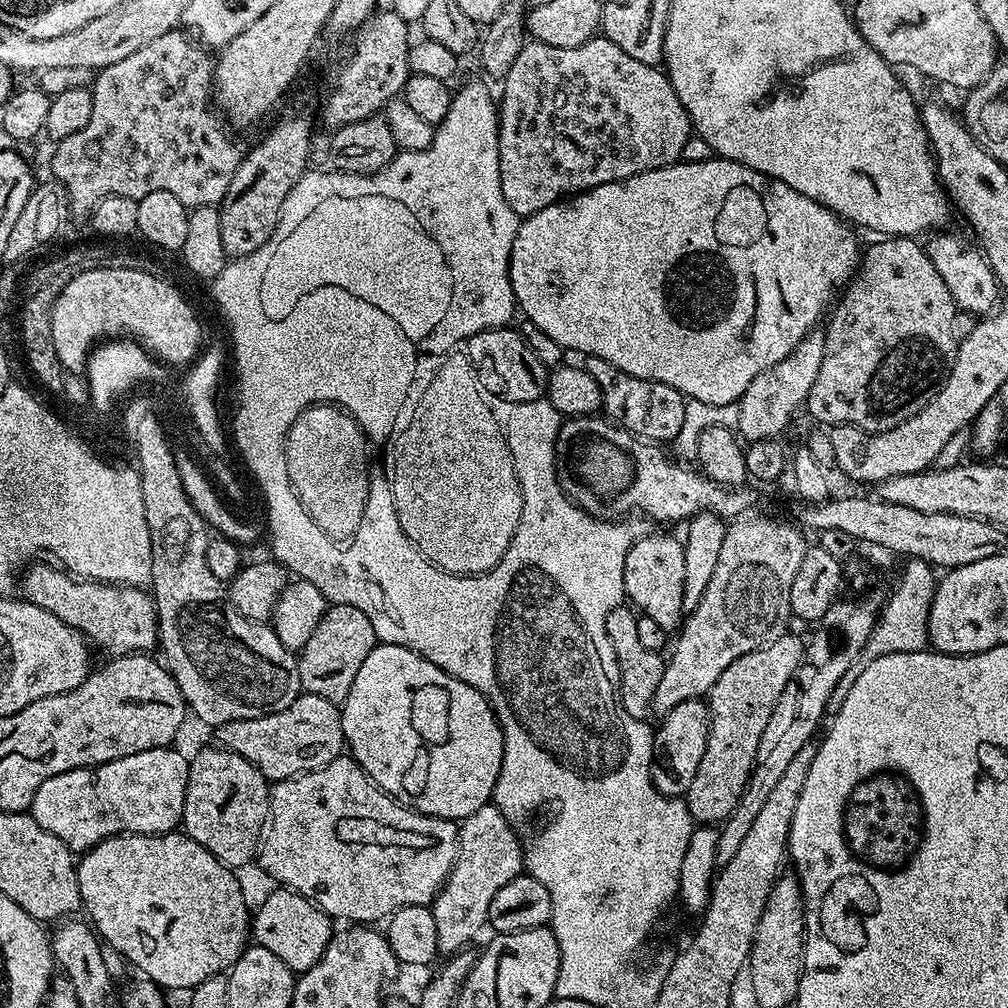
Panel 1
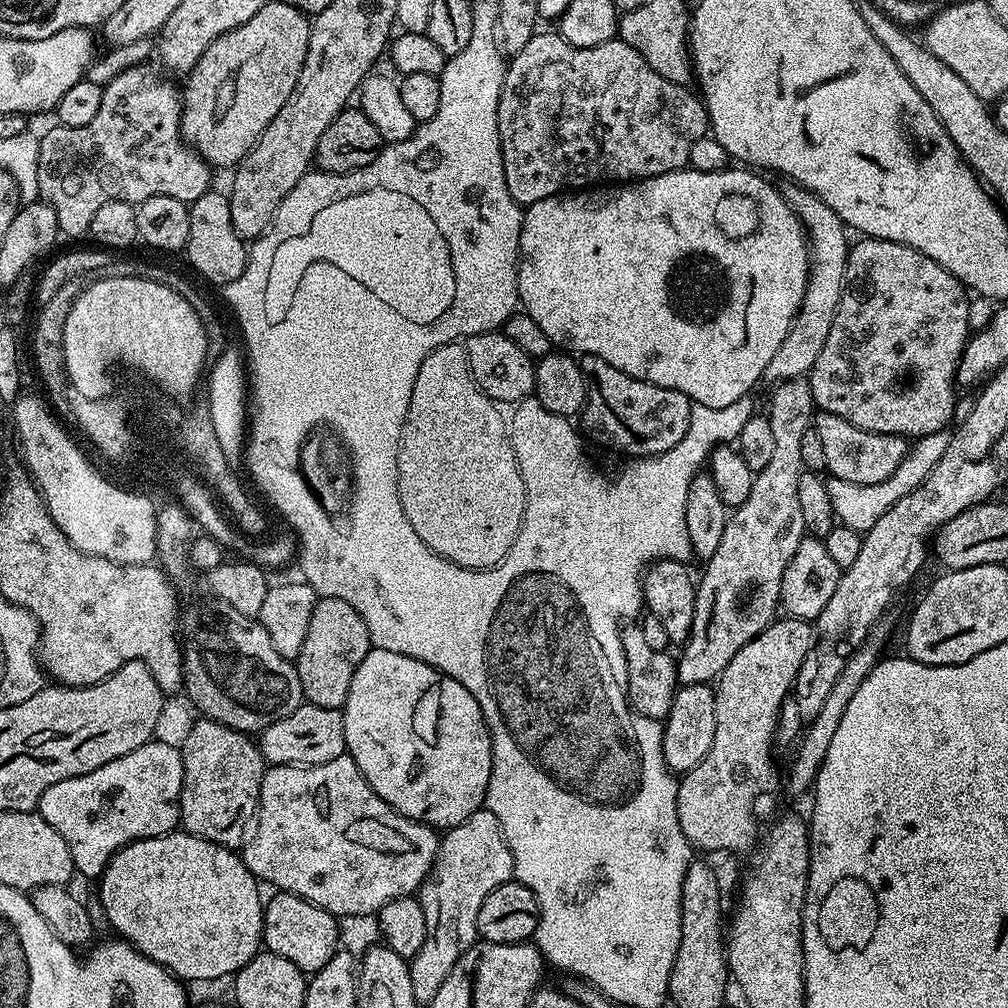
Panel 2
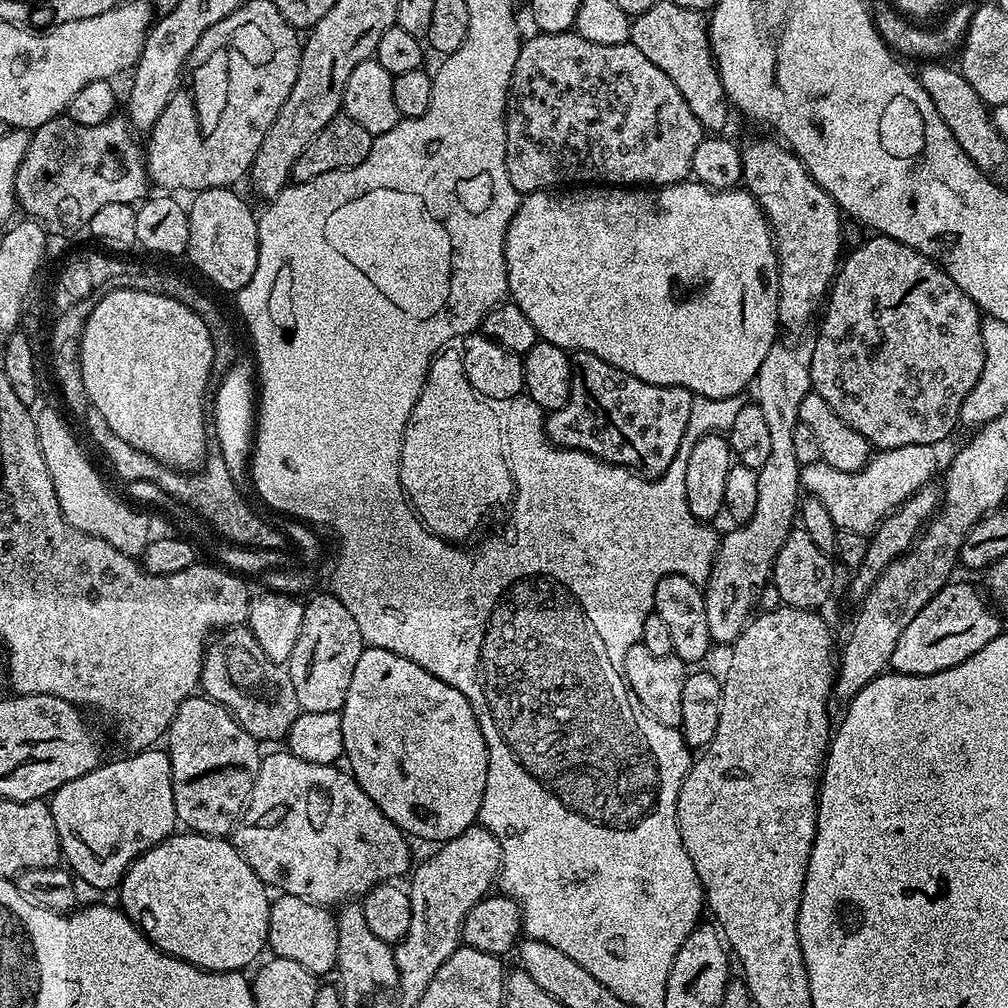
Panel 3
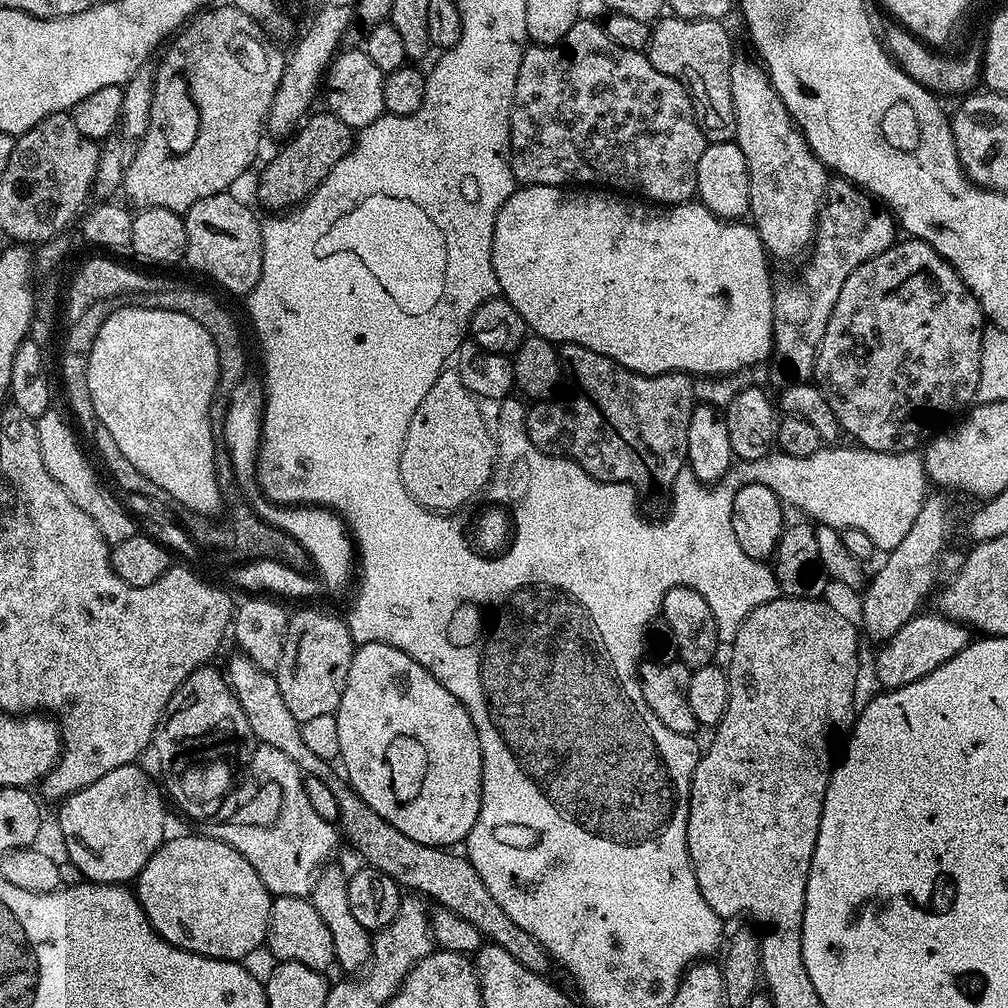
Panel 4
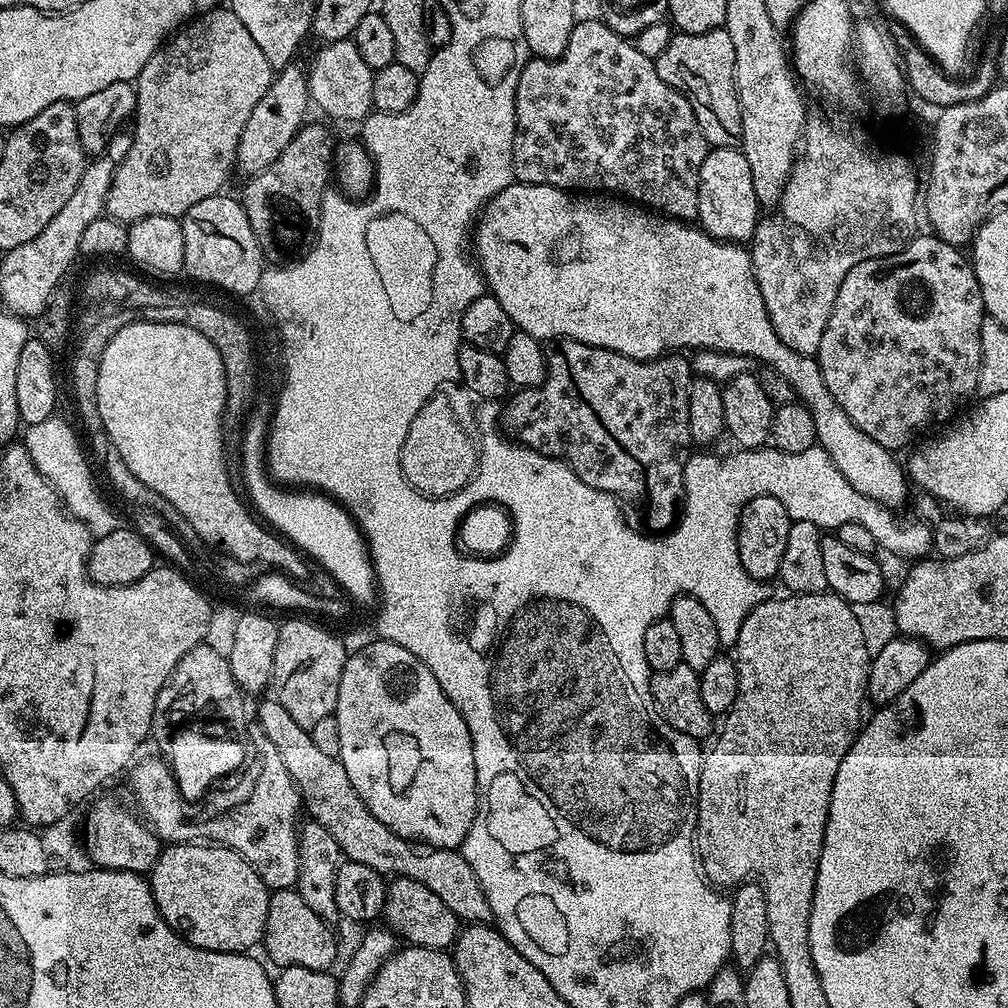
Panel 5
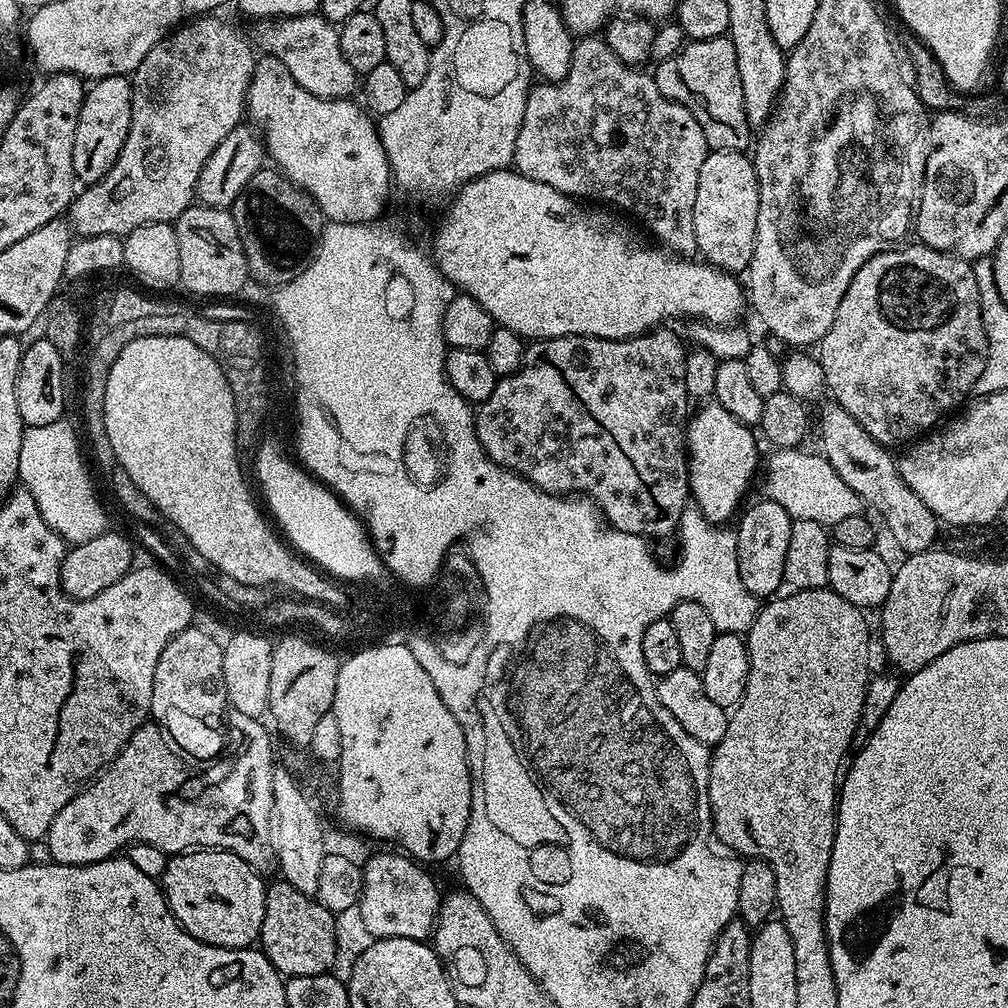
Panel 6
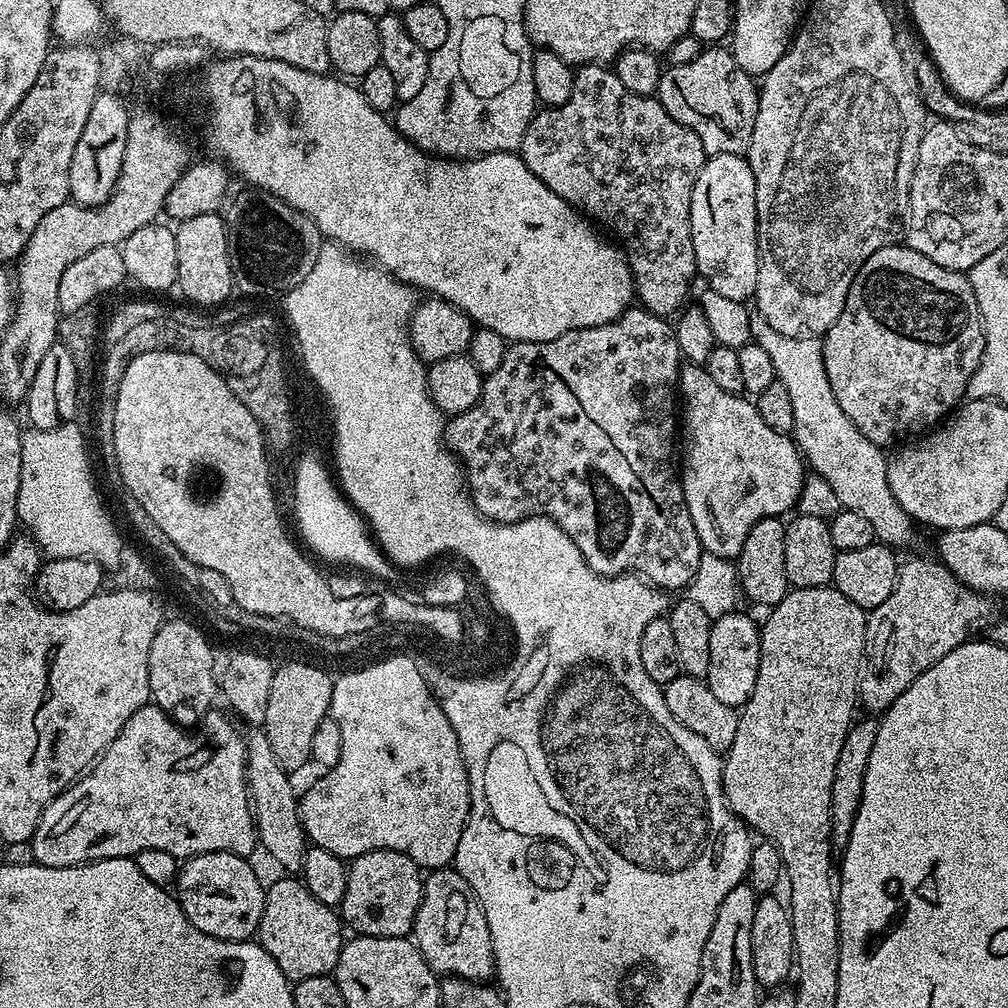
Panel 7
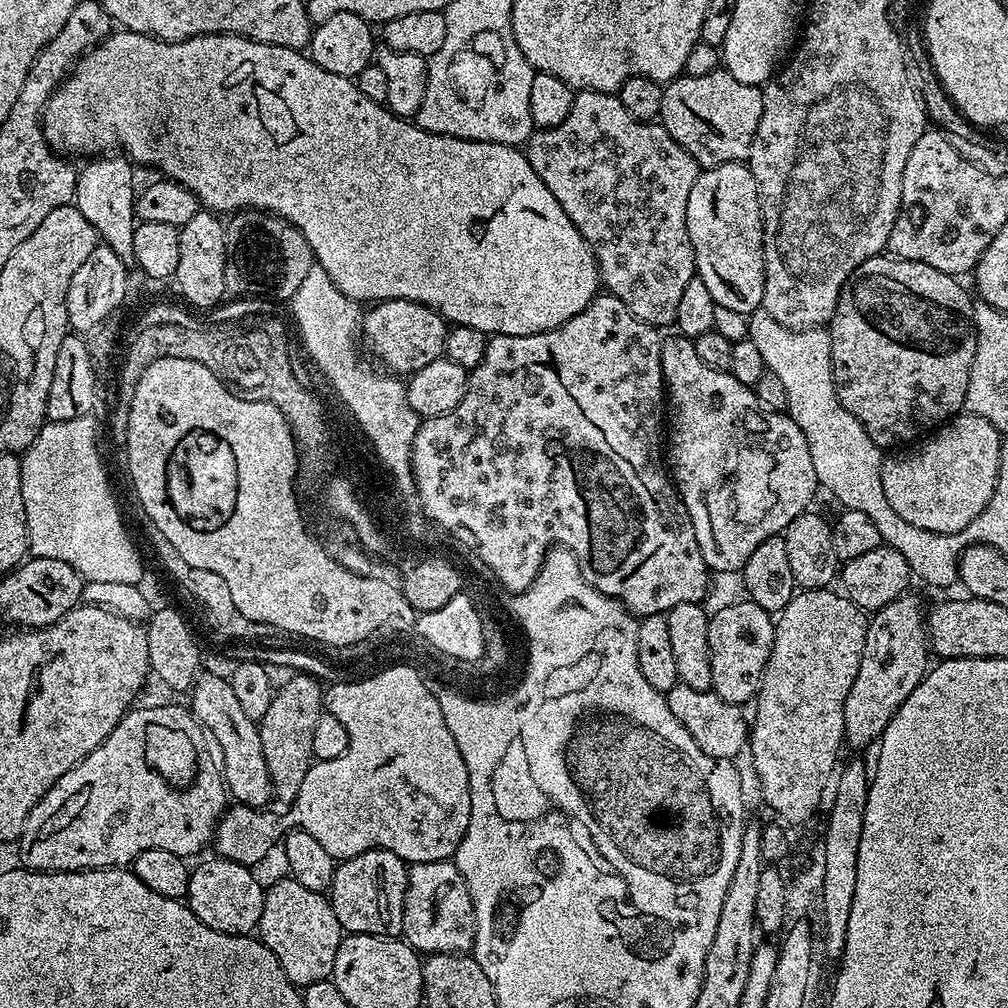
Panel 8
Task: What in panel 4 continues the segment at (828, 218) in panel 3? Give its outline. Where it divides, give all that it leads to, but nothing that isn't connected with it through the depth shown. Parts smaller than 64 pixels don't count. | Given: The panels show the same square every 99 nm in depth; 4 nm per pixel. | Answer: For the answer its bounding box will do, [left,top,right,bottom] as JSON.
[730,55,830,260]

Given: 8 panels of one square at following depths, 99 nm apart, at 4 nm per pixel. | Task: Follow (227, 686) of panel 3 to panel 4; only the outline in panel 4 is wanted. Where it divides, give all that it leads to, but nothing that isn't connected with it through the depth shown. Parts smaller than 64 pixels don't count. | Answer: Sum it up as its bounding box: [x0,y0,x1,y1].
[226,655,333,780]

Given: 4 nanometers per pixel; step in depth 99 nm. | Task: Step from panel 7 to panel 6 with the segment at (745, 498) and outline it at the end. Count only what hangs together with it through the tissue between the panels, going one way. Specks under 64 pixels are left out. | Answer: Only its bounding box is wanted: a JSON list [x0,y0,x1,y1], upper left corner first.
[686,402,760,526]

